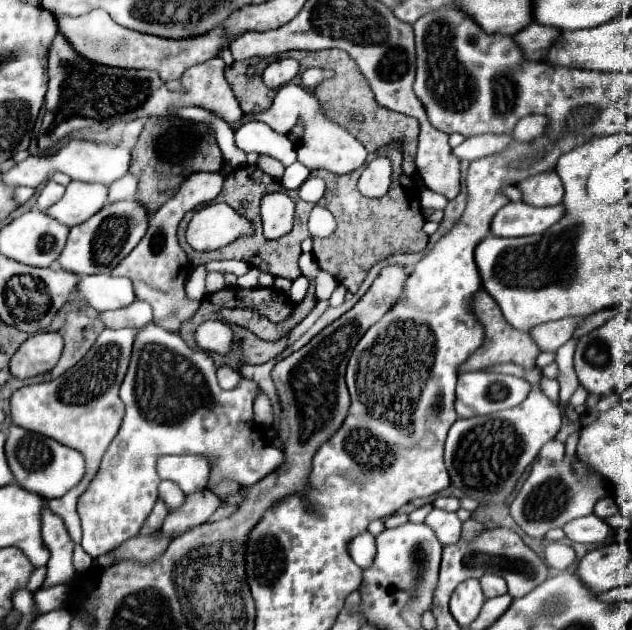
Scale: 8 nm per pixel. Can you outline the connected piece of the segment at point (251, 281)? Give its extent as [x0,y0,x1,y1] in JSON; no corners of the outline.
[237,267,260,289]

